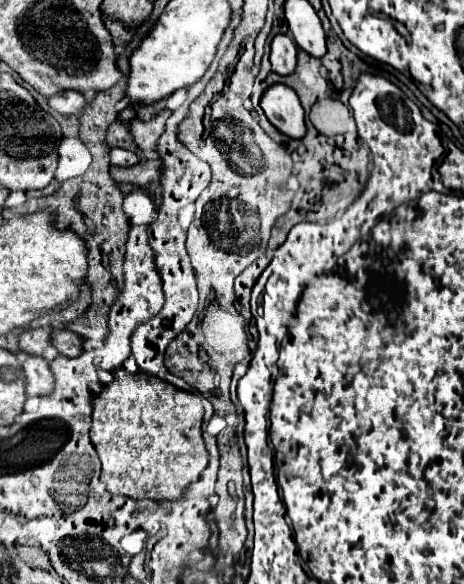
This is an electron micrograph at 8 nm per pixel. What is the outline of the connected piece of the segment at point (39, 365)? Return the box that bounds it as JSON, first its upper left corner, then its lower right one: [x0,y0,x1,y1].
[23,355,55,395]

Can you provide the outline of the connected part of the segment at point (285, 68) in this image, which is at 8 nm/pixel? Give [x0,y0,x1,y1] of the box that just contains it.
[271,35,297,75]

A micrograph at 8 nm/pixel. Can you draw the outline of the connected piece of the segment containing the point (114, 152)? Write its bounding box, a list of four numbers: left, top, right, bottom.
[111,149,139,167]

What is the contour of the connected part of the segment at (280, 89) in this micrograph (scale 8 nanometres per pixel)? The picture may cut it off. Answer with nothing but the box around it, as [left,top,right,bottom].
[261,85,307,139]

